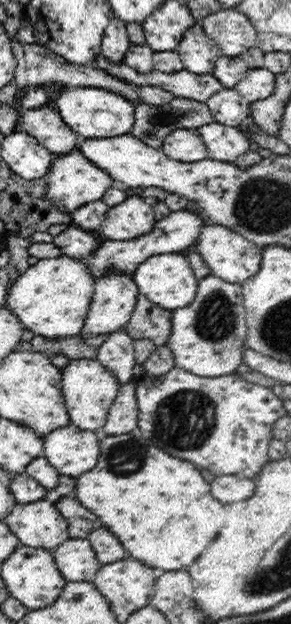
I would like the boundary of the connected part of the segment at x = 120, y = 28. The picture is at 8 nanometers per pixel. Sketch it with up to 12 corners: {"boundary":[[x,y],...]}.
{"boundary":[[112,16],[101,55],[123,64],[130,45],[126,23]]}

